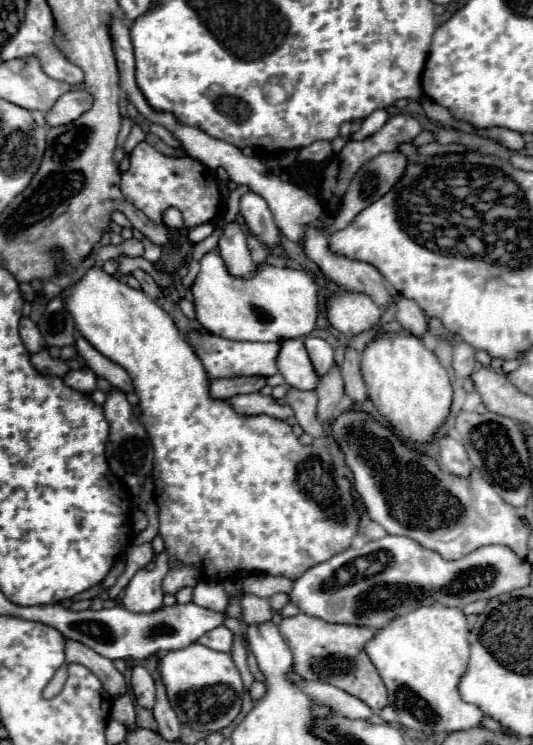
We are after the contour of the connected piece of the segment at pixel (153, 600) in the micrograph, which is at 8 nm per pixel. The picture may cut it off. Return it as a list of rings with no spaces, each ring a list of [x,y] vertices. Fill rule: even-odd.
[[[161,552],[155,558],[155,568],[145,570],[141,568],[131,582],[125,588],[123,596],[123,606],[131,612],[155,612],[163,608],[163,590],[161,590],[161,580],[169,572],[167,564],[167,554]]]

